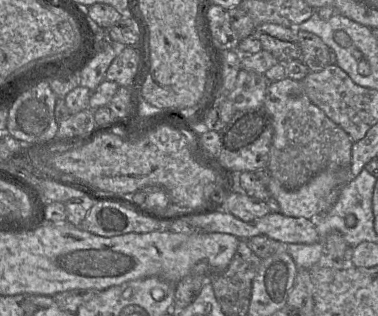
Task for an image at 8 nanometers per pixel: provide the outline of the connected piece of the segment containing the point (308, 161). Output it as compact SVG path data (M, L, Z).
M288 77L267 88L265 108L273 119L274 135L267 169L288 190L295 190L324 170L348 169L352 159L350 136L308 98L301 81Z

